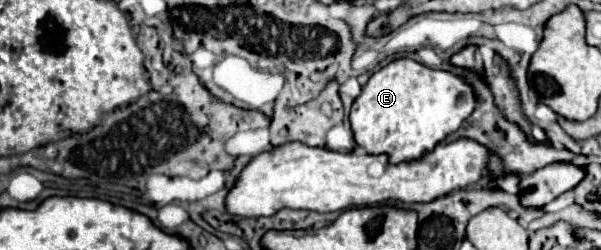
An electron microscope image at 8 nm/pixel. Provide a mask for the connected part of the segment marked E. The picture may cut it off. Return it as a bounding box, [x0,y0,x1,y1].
[348,58,474,164]

